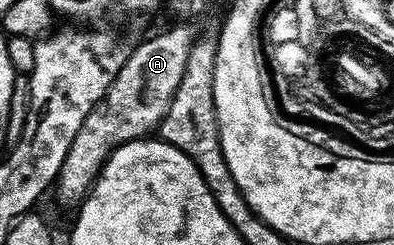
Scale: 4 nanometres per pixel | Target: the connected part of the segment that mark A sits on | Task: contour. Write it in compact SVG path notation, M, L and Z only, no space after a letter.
M187 23L177 24L180 24L177 28L160 32L142 41L137 48L133 47L110 90L98 102L98 106L86 114L86 122L82 122L82 130L78 130L70 146L70 154L66 154L66 162L62 162L62 170L56 176L54 193L62 203L79 205L92 189L92 183L98 178L112 151L131 140L151 137L159 129L166 110L170 110L178 82L182 82L186 58L190 58L194 43L194 35L184 25Z

